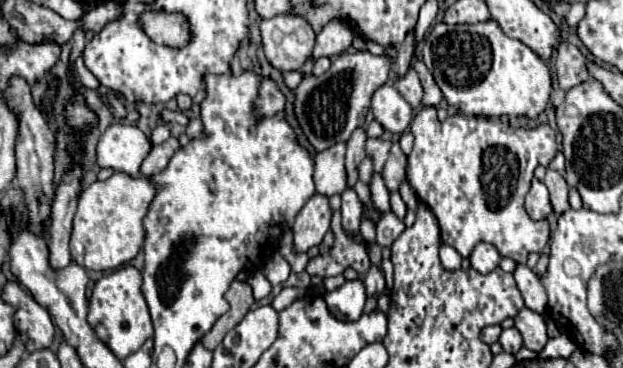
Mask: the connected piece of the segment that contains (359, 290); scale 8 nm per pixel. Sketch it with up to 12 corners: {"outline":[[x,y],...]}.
{"outline":[[362,278],[326,292],[328,310],[358,320],[366,304]]}

